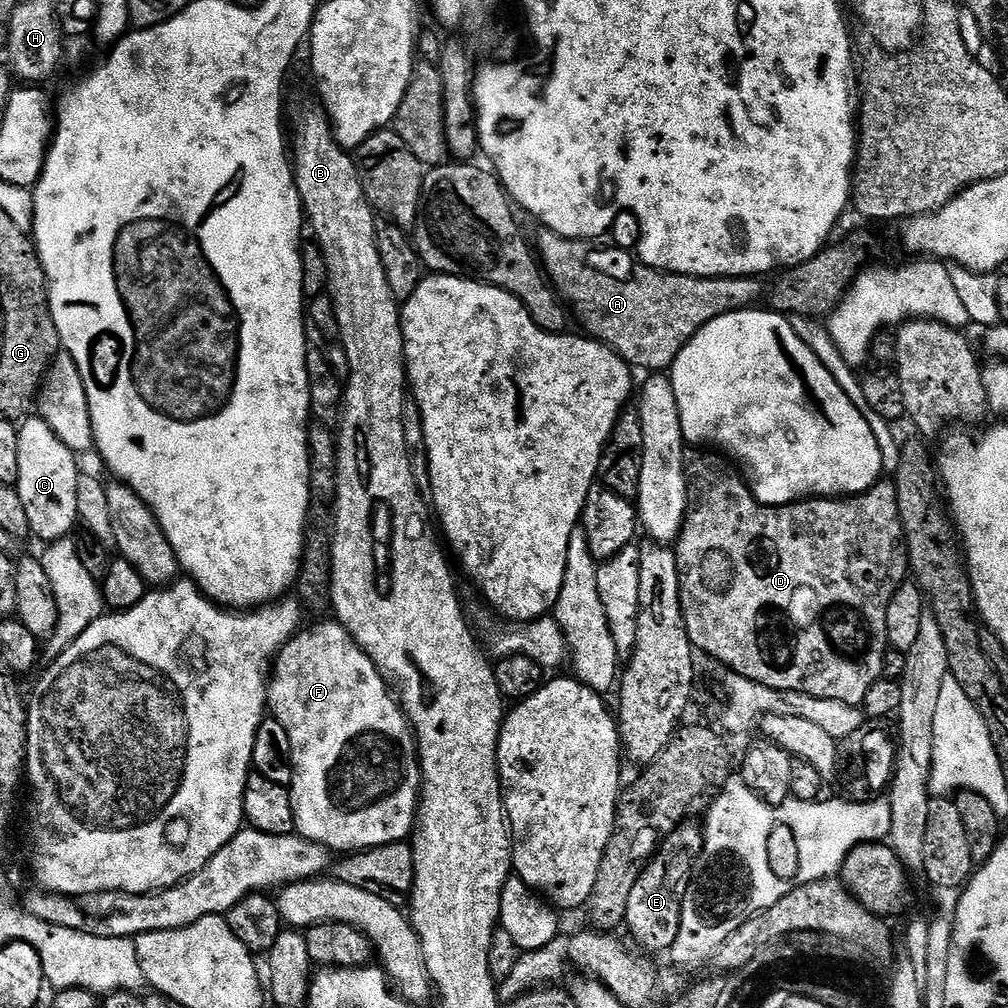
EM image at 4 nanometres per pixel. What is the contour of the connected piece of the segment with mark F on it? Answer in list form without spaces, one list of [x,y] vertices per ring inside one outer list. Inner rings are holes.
[[[331,622],[332,624],[320,624],[313,632],[307,632],[307,630],[301,631],[299,634],[292,637],[292,640],[280,651],[280,655],[274,664],[274,675],[270,682],[270,712],[281,726],[283,726],[287,732],[290,742],[292,743],[292,755],[294,757],[294,779],[290,785],[290,791],[292,799],[296,806],[296,826],[299,835],[305,836],[308,840],[313,840],[319,844],[325,844],[333,851],[342,851],[342,854],[355,854],[361,850],[367,850],[370,848],[381,848],[383,844],[399,844],[409,839],[408,835],[413,835],[414,825],[418,820],[418,793],[422,788],[422,780],[418,775],[418,741],[414,735],[414,729],[409,723],[408,717],[404,715],[403,707],[398,703],[397,697],[394,695],[393,689],[390,687],[389,681],[386,679],[383,672],[380,671],[380,667],[377,666],[375,661],[371,659],[367,650],[356,641],[352,633],[348,631],[345,625],[339,622]]]

